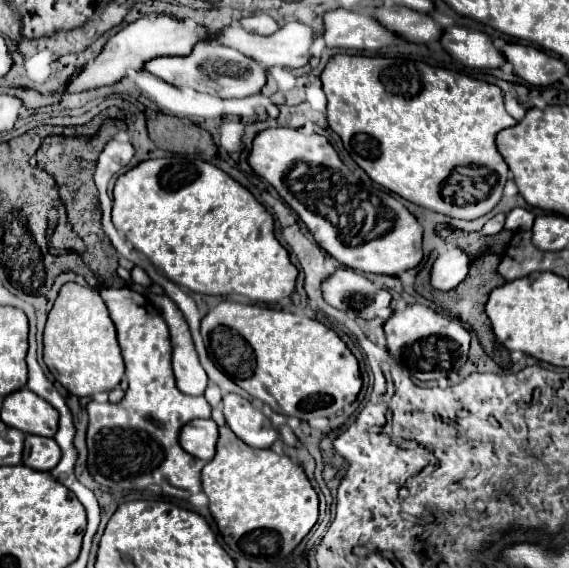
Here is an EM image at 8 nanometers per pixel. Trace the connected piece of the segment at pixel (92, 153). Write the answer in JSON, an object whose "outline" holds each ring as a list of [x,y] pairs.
{"outline":[[[101,127],[97,135],[93,137],[63,137],[63,135],[49,135],[41,147],[37,149],[37,167],[45,169],[49,175],[55,177],[59,187],[59,197],[67,209],[67,219],[71,227],[77,231],[77,235],[85,241],[87,249],[81,255],[85,265],[95,273],[101,287],[123,287],[125,281],[117,275],[117,251],[113,249],[109,237],[101,229],[101,207],[97,199],[97,187],[93,183],[93,171],[97,155],[101,153],[101,147],[113,137],[115,131]]]}

